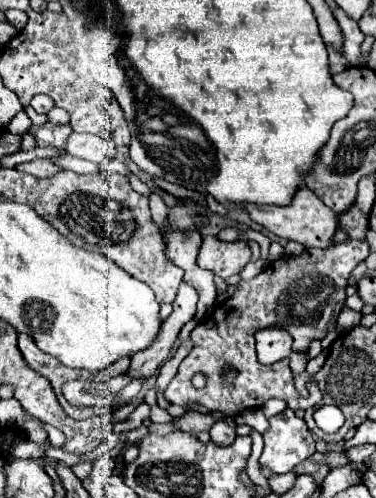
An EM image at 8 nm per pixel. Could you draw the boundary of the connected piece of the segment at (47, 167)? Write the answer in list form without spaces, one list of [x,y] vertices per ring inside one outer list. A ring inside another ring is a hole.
[[[32,160],[32,162],[18,164],[16,170],[20,170],[20,172],[28,172],[28,174],[38,176],[38,178],[50,178],[50,176],[58,174],[60,170],[64,170],[64,168],[58,166],[58,164],[54,164],[52,160]]]

